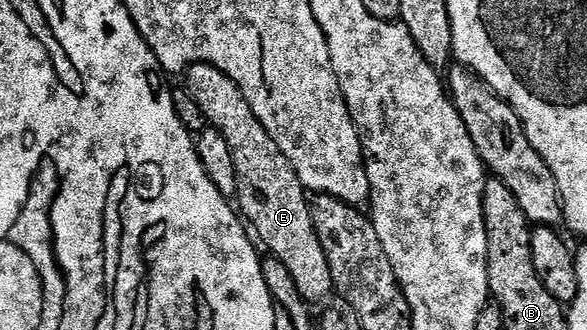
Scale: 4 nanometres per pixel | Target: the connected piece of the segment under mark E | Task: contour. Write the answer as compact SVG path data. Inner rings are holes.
M193 65L183 80L184 88L202 109L206 122L226 139L238 177L235 201L251 229L253 224L256 240L262 246L265 244L275 260L287 267L291 279L295 279L295 287L299 287L299 295L303 295L306 302L324 302L334 292L331 267L327 267L323 243L319 243L313 226L313 210L307 200L307 191L301 186L295 167L291 167L287 155L279 151L275 139L271 139L263 123L259 123L255 111L251 111L241 88L227 74L213 65Z

